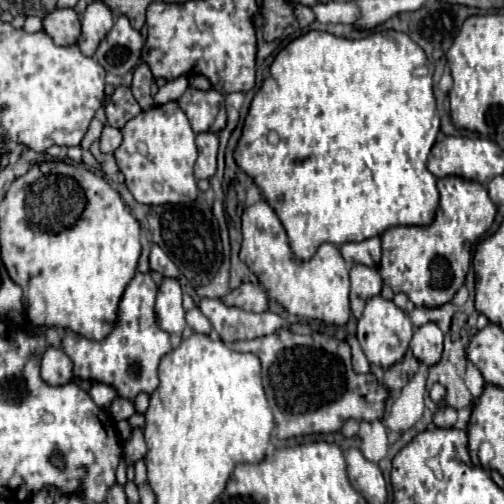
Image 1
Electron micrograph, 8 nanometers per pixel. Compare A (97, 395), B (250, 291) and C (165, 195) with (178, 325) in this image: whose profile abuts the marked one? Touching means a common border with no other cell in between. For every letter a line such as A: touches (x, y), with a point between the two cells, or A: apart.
A: apart
B: apart
C: apart

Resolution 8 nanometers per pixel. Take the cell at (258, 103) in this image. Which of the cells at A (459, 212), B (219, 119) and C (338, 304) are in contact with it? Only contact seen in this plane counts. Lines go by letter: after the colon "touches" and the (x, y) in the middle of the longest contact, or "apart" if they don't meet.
A: touches (419, 225)
B: apart
C: touches (287, 236)

